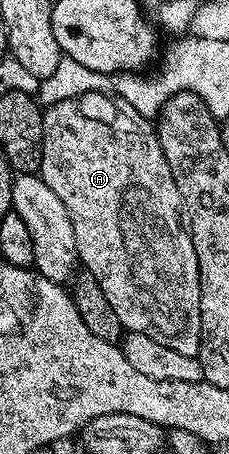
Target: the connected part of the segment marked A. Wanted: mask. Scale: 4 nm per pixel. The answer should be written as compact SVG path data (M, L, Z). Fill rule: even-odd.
M87 92L83 96L59 100L54 106L46 106L43 110L43 160L39 177L45 181L47 188L51 188L51 192L55 192L55 196L59 196L59 200L63 200L67 216L71 216L71 228L75 228L75 244L80 265L91 276L95 276L99 288L103 288L103 296L107 296L111 308L115 308L115 313L119 315L122 327L130 334L143 332L143 336L151 336L151 340L159 340L159 344L167 344L167 348L183 352L183 356L198 357L201 353L199 264L193 247L193 235L190 234L186 219L183 217L181 193L175 184L175 176L171 176L171 168L157 139L154 123L141 115L134 106L108 92Z

